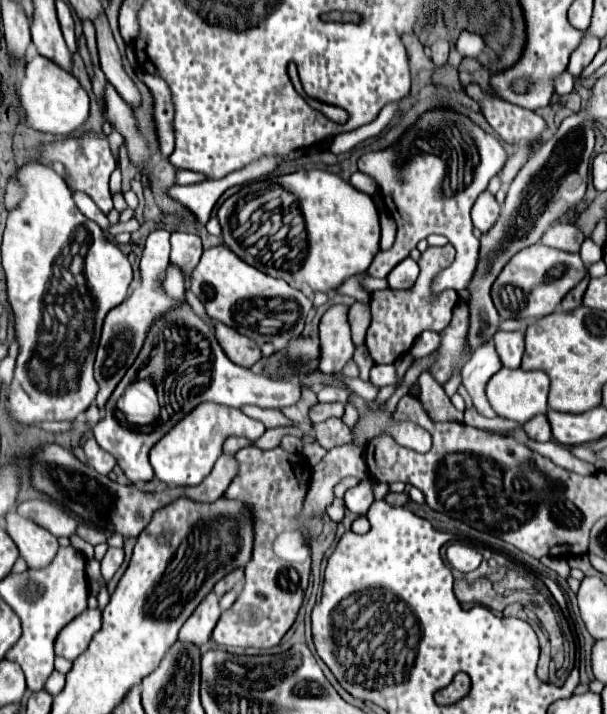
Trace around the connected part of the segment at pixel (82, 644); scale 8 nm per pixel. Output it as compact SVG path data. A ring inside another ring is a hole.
M86 609L80 617L76 617L76 621L72 621L60 631L60 637L56 637L54 645L56 655L74 661L78 655L86 651L90 639L98 629L100 629L100 611Z

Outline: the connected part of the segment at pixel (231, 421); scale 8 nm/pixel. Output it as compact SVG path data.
M204 403L192 409L188 417L178 421L152 449L150 449L150 465L156 477L168 485L198 485L212 471L216 459L222 453L222 445L226 437L238 435L256 441L266 431L262 421L250 419L240 409L222 407Z

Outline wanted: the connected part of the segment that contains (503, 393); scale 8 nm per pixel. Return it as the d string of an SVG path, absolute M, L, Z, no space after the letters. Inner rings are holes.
M502 367L488 381L486 395L488 395L488 401L490 401L492 409L500 417L506 417L506 419L512 419L512 421L518 421L520 425L524 425L534 415L548 411L548 407L546 407L548 375L544 371L524 371L524 369L508 369L508 367Z

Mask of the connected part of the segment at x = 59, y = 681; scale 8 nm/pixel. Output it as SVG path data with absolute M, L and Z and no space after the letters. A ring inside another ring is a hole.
M54 671L52 677L46 681L46 687L44 687L44 689L46 689L50 695L56 696L62 691L62 687L64 687L64 675L60 675L58 671Z

